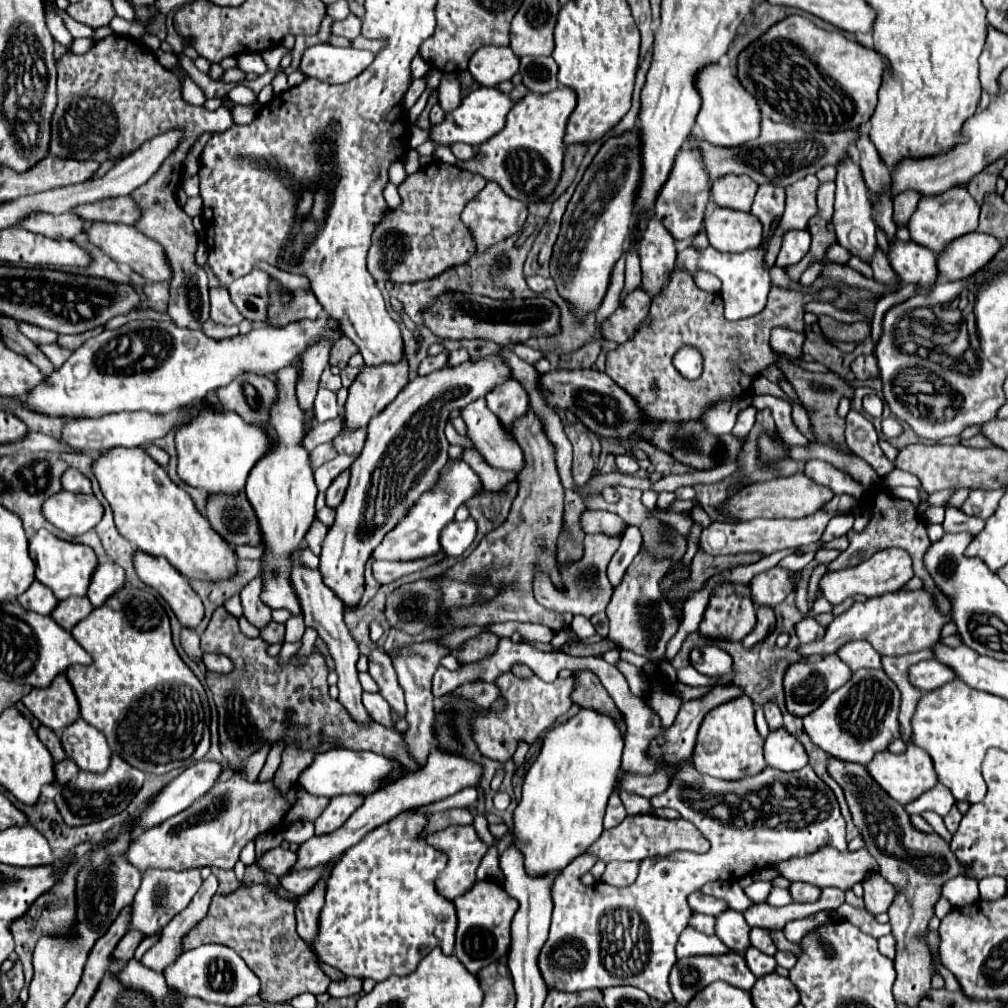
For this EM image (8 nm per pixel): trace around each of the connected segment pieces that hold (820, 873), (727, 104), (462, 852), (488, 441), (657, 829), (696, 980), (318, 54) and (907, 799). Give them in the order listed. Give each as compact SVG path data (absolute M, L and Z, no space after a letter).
M819 848L819 852L811 852L811 856L799 856L795 860L781 860L779 864L773 864L771 866L777 874L785 876L789 882L795 882L795 880L801 880L801 882L809 882L809 884L815 884L819 888L825 888L825 886L835 886L835 888L841 888L841 890L847 890L851 888L853 884L857 882L863 882L863 878L873 872L877 868L875 864L875 858L865 850L857 850L857 852L839 852L835 848Z
M721 64L703 66L695 74L695 88L701 96L697 128L701 130L703 140L715 146L741 146L743 142L759 136L759 122L761 122L759 106L753 100L753 96L745 92L745 88L733 76L731 68L723 68Z
M451 826L451 828L445 828L441 832L435 832L433 836L427 838L427 842L435 848L441 848L449 856L449 864L445 866L445 870L437 878L437 890L447 900L453 900L453 898L461 896L463 892L467 892L475 882L475 870L477 870L481 858L489 850L489 846L479 838L475 828L473 826Z
M479 398L463 408L461 418L469 428L469 438L475 442L475 448L489 462L489 466L511 470L515 474L521 472L523 452L515 442L515 436L503 428L497 416L487 408L485 398Z
M651 814L645 816L627 816L619 826L605 830L601 838L587 848L587 854L593 854L601 862L613 862L613 860L645 860L651 856L663 856L671 854L673 850L689 850L703 854L709 850L709 840L701 836L701 832L687 820L675 818L657 818Z
M725 954L725 956L691 956L691 958L681 958L677 960L677 964L673 966L671 970L671 978L669 978L669 984L671 984L671 992L675 996L675 1000L681 1004L681 1006L687 1006L705 986L709 986L711 982L715 980L723 980L731 986L737 986L737 988L743 988L743 990L749 990L757 976L747 968L745 964L745 958L741 954Z
M325 42L305 50L299 70L305 76L319 78L327 84L345 84L359 76L373 62L373 58L375 54L369 50L337 48Z
M909 744L907 746L907 752L903 754L893 754L893 752L879 752L869 764L867 764L867 770L869 774L875 778L875 782L893 798L897 800L899 804L911 804L913 800L917 800L921 794L929 792L931 788L935 788L939 784L939 780L935 778L935 768L931 764L931 756Z

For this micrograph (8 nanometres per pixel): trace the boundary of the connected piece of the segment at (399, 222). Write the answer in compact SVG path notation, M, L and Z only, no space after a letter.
M441 160L419 168L399 184L401 206L387 208L383 220L375 224L367 268L377 282L423 282L433 280L445 270L465 264L475 254L475 244L459 214L465 204L485 186L483 176L461 170Z

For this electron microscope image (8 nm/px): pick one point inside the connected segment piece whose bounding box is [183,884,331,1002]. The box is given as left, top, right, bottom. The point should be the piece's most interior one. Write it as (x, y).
(260, 926)

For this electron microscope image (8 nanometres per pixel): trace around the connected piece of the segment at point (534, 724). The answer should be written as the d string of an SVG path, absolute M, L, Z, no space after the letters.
M507 672L497 678L497 686L501 688L501 696L507 700L507 708L503 712L483 710L473 724L473 736L479 744L479 750L483 752L483 756L497 762L507 762L513 756L519 740L527 740L531 744L573 704L569 698L573 690L573 678L557 678L555 682L543 682L541 678L521 680L513 672Z

